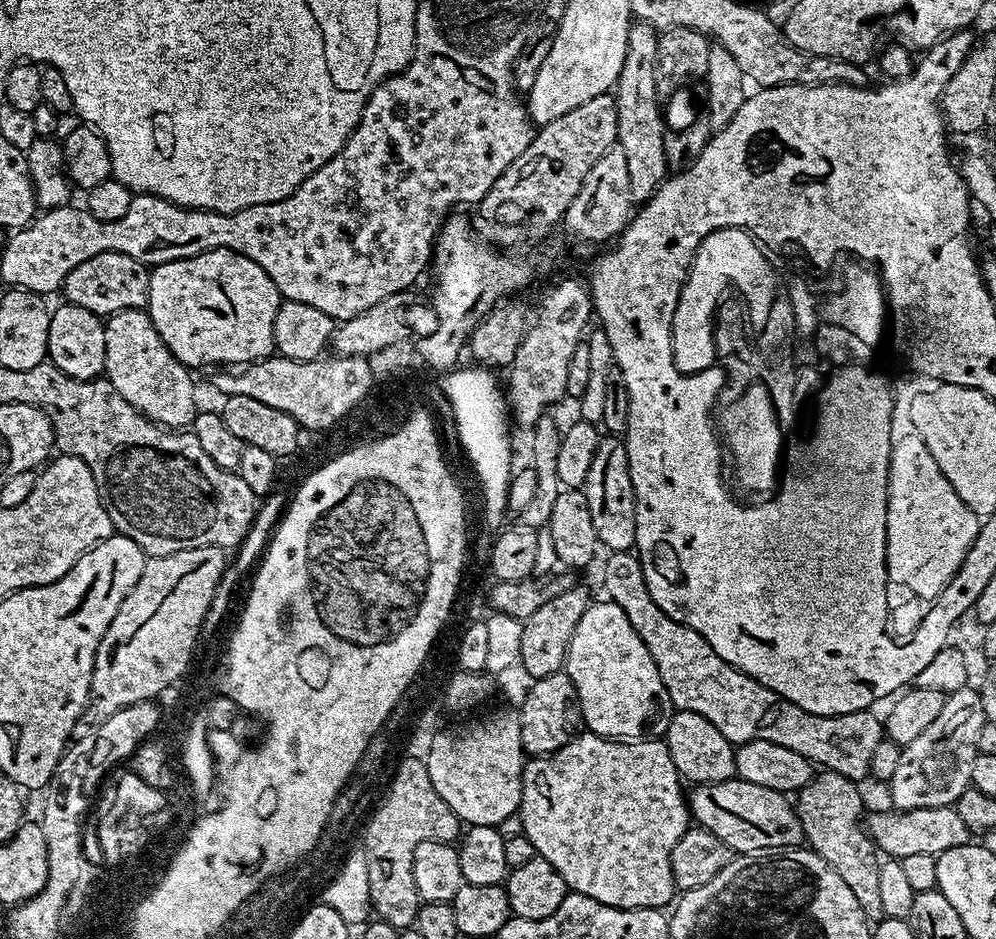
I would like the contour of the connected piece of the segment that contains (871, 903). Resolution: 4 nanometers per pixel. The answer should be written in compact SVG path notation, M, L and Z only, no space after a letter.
M820 770L795 797L794 807L800 815L807 847L820 855L832 867L834 874L838 874L838 878L850 886L854 898L858 898L858 906L862 906L864 917L869 922L879 922L885 919L882 885L878 882L882 860L876 845L872 843L872 837L861 827L865 815L864 800L856 788L859 788L857 781L836 772Z

